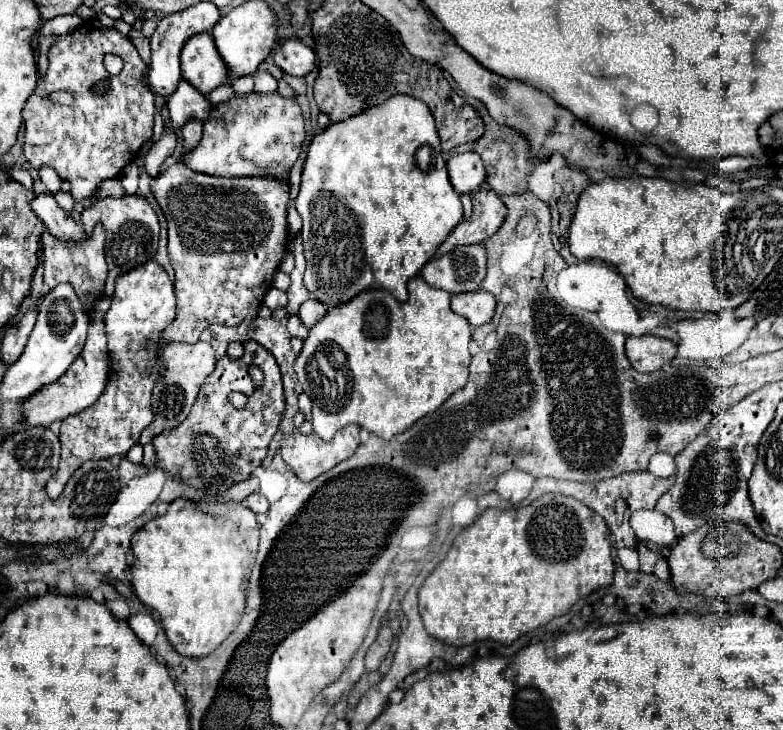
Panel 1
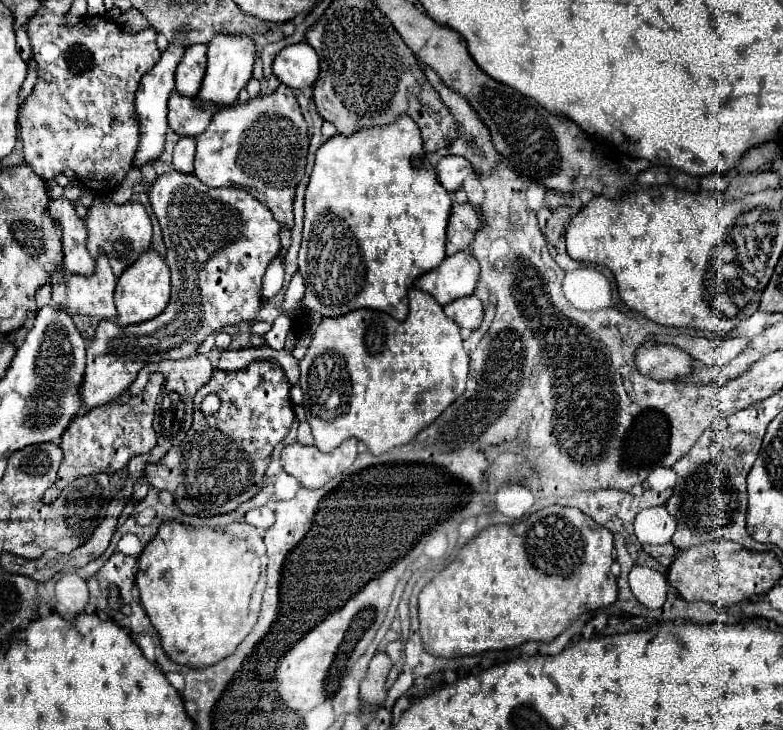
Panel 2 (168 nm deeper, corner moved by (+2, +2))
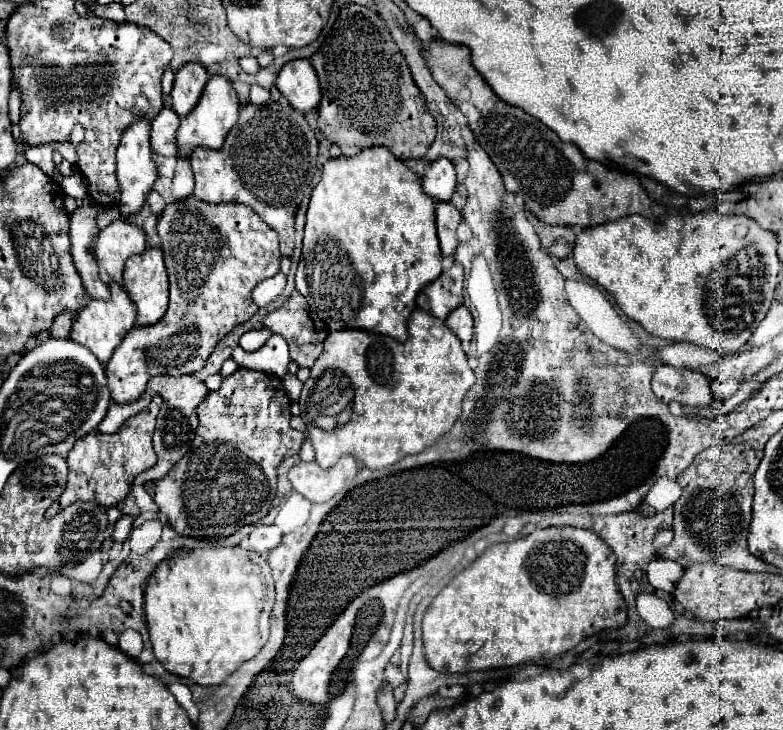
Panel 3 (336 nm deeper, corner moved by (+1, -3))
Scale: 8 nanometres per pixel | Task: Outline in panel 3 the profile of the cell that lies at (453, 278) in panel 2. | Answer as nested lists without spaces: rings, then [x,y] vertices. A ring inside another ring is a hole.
[[[452,265],[440,279],[432,281],[428,287],[424,287],[416,299],[418,309],[438,317],[446,319],[456,307],[462,305],[462,291],[464,291],[464,269]]]

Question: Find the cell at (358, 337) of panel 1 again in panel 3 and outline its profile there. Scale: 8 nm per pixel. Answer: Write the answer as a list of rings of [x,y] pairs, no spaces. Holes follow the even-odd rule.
[[[414,311],[408,322],[408,341],[398,343],[392,337],[372,335],[360,329],[332,331],[326,339],[326,355],[310,369],[310,379],[304,383],[300,395],[300,417],[306,421],[308,439],[316,451],[316,463],[322,469],[336,465],[342,455],[352,455],[364,467],[376,471],[394,465],[406,455],[420,453],[436,443],[456,419],[462,415],[462,397],[476,383],[474,371],[468,367],[466,355],[460,347],[458,337],[446,327],[444,321],[426,315],[426,311]],[[344,409],[352,409],[350,421],[336,429],[314,427],[314,419],[324,415],[338,415]]]

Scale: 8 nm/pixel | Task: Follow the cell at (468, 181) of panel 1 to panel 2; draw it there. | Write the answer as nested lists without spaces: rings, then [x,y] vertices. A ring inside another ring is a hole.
[[[445,156],[439,160],[439,164],[435,166],[437,168],[437,176],[439,176],[439,182],[443,184],[443,188],[447,192],[455,192],[461,188],[463,180],[473,174],[473,164],[469,160],[465,160],[463,156]]]

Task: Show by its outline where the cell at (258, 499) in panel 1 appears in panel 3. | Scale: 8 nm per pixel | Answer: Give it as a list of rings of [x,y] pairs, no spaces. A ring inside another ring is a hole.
[[[256,525],[250,535],[250,549],[260,551],[260,553],[272,551],[274,547],[278,547],[280,539],[282,539],[282,531],[276,525],[270,525],[270,527]]]

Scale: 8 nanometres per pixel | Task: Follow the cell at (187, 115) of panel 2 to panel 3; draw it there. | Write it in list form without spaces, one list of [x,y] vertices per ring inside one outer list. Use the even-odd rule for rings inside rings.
[[[164,107],[156,119],[152,121],[152,133],[150,133],[150,145],[152,145],[152,153],[154,155],[162,155],[162,157],[172,157],[174,155],[174,135],[178,131],[180,125],[180,117],[170,109]]]

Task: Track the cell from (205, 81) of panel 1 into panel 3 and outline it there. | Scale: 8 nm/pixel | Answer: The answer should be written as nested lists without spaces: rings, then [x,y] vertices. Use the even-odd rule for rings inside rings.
[[[188,63],[178,71],[172,87],[172,109],[178,117],[186,117],[196,103],[200,101],[200,95],[204,91],[204,85],[208,83],[208,75],[204,67],[198,67],[196,63]]]

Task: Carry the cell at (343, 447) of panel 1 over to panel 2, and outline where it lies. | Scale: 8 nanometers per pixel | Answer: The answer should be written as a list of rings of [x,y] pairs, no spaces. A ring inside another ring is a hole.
[[[349,438],[339,444],[333,452],[325,454],[317,446],[303,446],[299,442],[289,444],[281,452],[283,470],[295,476],[305,488],[321,488],[333,476],[353,464],[357,456],[357,440]]]

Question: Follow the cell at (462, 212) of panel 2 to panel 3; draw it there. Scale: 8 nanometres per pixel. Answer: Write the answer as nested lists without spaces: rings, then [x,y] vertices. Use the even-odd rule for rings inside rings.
[[[436,203],[436,229],[438,229],[438,239],[440,239],[440,249],[442,255],[452,255],[454,247],[458,245],[456,239],[456,227],[462,221],[458,209],[452,203]]]

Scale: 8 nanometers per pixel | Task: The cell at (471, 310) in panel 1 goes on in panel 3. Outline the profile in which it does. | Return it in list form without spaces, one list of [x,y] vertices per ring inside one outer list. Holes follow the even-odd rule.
[[[460,305],[458,309],[454,309],[448,315],[446,325],[460,341],[470,341],[474,335],[474,319],[472,319],[472,313],[468,311],[466,305]]]

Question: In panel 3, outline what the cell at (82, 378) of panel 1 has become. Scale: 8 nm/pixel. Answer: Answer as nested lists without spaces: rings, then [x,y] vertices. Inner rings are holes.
[[[194,197],[184,199],[184,203],[172,203],[164,209],[158,219],[158,235],[162,239],[164,261],[170,277],[170,307],[156,325],[132,327],[122,343],[116,347],[112,359],[106,365],[108,387],[112,391],[114,403],[130,403],[136,395],[142,395],[146,383],[156,375],[192,375],[200,371],[216,343],[230,333],[236,325],[246,323],[256,311],[258,305],[252,301],[252,289],[280,271],[278,255],[278,235],[250,211],[250,207],[240,203],[220,203],[210,207],[208,203],[198,203]]]

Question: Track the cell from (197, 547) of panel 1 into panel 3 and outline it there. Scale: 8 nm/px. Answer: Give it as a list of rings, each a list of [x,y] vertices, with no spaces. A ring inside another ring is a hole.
[[[220,547],[220,549],[192,549],[190,553],[178,553],[166,561],[162,561],[154,575],[150,575],[148,585],[146,585],[146,593],[144,593],[144,613],[146,613],[146,621],[148,621],[148,633],[150,633],[150,641],[154,647],[154,655],[156,659],[164,665],[166,671],[184,677],[196,685],[208,687],[208,685],[222,685],[226,681],[226,677],[230,673],[234,673],[244,661],[250,661],[252,657],[258,655],[258,651],[264,647],[264,643],[268,641],[270,635],[270,613],[274,607],[274,581],[272,581],[272,573],[270,573],[270,565],[266,563],[266,559],[254,551],[244,551],[240,547]]]

